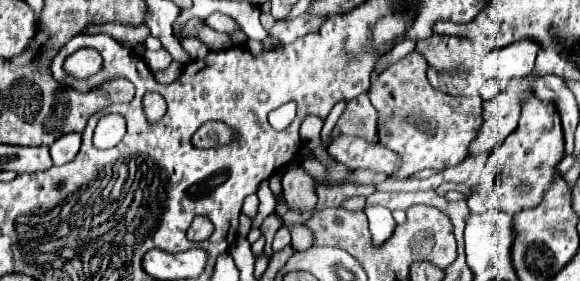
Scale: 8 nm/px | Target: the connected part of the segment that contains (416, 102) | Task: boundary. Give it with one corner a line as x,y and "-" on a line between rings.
411,52
389,66
369,94
377,110
377,142
403,156
399,172
391,178
405,180
425,168
449,168
463,162
469,144
483,124
481,98
463,98
443,94
427,82
427,60
419,52

